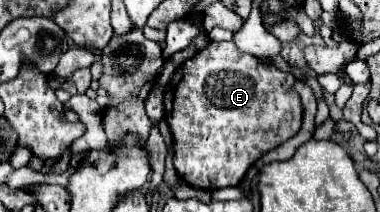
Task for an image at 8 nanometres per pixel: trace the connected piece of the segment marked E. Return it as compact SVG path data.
M209 42L207 48L181 64L165 86L165 120L173 132L173 164L181 180L205 190L239 186L251 164L299 132L303 108L297 92L291 88L293 82L293 74L263 64L251 54L241 54L233 42Z

